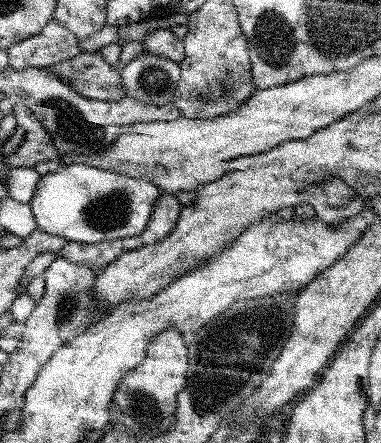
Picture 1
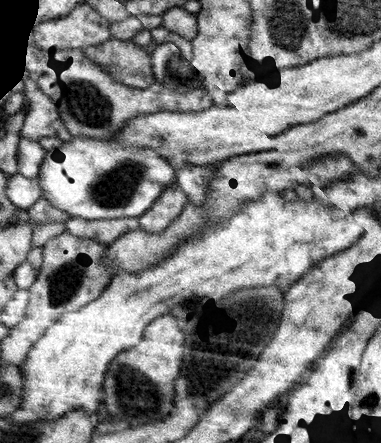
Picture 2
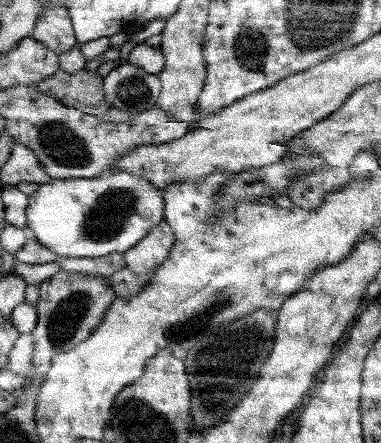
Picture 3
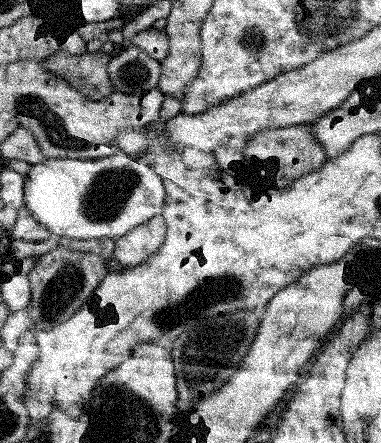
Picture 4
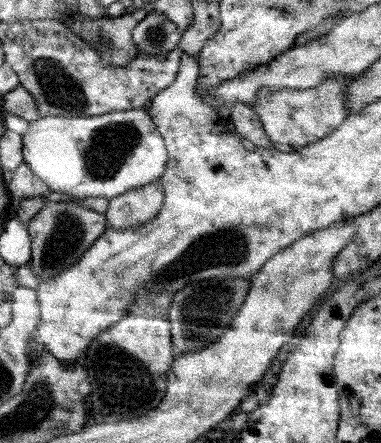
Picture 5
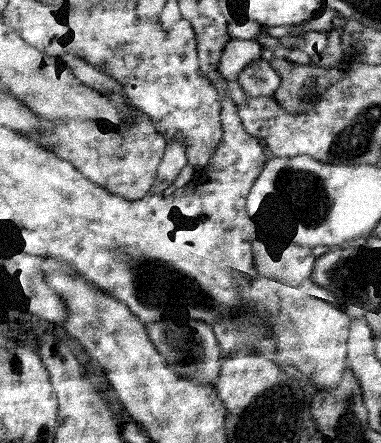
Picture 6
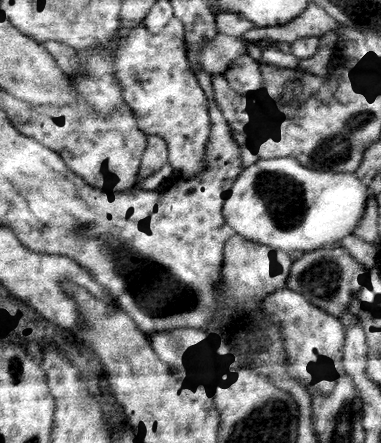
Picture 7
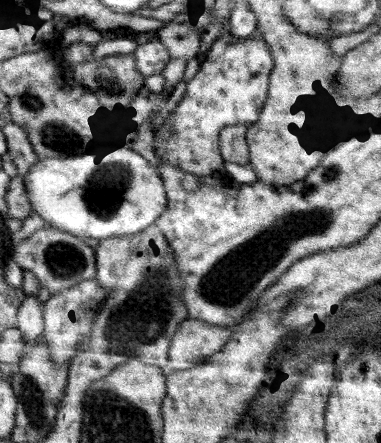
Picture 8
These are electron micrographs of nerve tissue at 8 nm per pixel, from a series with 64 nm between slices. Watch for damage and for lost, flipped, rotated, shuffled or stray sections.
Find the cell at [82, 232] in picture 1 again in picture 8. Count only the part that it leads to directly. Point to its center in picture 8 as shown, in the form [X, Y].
[111, 191]

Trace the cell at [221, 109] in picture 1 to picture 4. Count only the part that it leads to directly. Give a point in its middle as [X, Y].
[188, 13]

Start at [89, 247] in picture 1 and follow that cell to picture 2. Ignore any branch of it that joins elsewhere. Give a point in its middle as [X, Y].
[105, 232]

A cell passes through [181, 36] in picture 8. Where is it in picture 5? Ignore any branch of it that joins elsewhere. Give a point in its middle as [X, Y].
[177, 6]

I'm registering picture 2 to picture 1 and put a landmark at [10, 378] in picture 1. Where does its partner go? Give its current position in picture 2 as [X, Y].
[4, 352]

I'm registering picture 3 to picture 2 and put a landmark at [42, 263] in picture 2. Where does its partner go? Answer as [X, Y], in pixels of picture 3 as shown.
[37, 308]

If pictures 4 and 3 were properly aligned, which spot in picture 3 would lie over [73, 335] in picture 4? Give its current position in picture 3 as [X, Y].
[86, 353]

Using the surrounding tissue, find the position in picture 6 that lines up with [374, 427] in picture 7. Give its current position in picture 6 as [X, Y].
[379, 408]

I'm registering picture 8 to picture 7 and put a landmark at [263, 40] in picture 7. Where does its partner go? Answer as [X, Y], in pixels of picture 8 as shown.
[132, 28]

